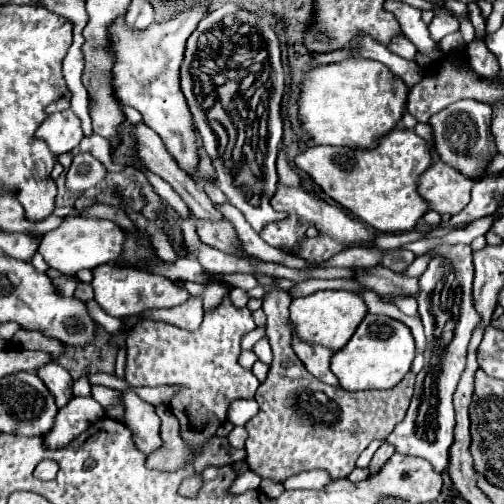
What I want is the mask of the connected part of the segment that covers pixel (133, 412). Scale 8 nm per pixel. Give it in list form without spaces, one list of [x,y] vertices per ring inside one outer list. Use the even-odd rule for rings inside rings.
[[[126,391],[124,393],[124,403],[126,403],[126,427],[134,429],[134,441],[140,447],[140,451],[144,451],[146,455],[150,455],[152,451],[156,451],[162,445],[162,439],[158,435],[160,431],[160,419],[154,413],[154,407],[144,403],[136,393]]]

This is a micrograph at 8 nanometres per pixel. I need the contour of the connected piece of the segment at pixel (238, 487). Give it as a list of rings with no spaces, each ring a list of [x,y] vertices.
[[[244,471],[242,475],[238,475],[238,479],[234,481],[234,485],[232,485],[230,491],[244,493],[244,491],[250,491],[250,489],[258,489],[260,481],[262,481],[262,477],[254,475],[254,471]]]

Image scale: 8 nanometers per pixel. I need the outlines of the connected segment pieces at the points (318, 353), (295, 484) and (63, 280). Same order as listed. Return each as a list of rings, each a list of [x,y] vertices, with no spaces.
[[[290,323],[290,329],[292,329],[292,349],[296,351],[296,355],[300,357],[300,361],[306,365],[306,369],[318,377],[324,383],[328,385],[334,385],[334,387],[340,387],[338,379],[332,375],[328,363],[330,363],[330,357],[334,355],[330,349],[326,347],[318,347],[318,345],[308,345],[306,341],[298,339],[298,335],[294,335],[294,323]]]
[[[310,469],[302,471],[298,475],[292,475],[284,481],[286,489],[318,489],[324,487],[328,481],[332,481],[330,473],[324,469]]]
[[[60,275],[60,277],[56,277],[56,281],[58,281],[58,285],[60,285],[60,293],[62,295],[74,295],[74,289],[76,289],[76,285],[80,283],[80,279],[74,275],[74,277],[70,277],[70,275]]]

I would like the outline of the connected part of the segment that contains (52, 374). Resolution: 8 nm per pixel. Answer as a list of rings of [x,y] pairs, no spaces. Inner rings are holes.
[[[56,361],[44,363],[42,367],[38,367],[36,375],[52,391],[52,395],[56,397],[58,407],[64,407],[72,399],[72,377],[60,363],[56,363]]]

